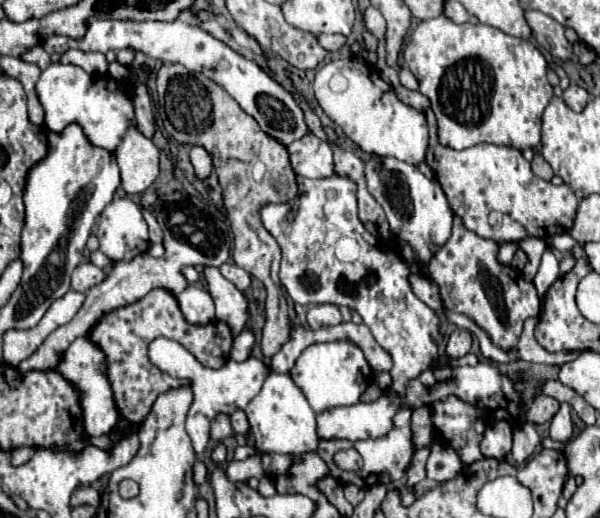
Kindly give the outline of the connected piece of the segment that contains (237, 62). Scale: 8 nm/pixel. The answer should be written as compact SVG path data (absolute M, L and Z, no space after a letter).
M89 19L89 27L85 37L81 39L71 39L65 35L51 35L43 43L45 51L51 55L63 55L69 49L81 49L81 51L99 51L107 53L109 49L119 51L131 47L133 51L141 51L147 57L161 59L163 63L181 63L189 71L199 71L205 77L213 79L217 85L221 85L239 105L245 113L249 113L261 129L271 135L273 139L281 141L283 145L289 145L303 135L309 133L305 117L293 95L279 85L265 69L261 69L255 61L243 57L241 53L233 51L229 45L221 43L207 31L203 31L197 25L185 23L181 19L171 21L171 23L159 23L159 21L113 21L113 19Z

